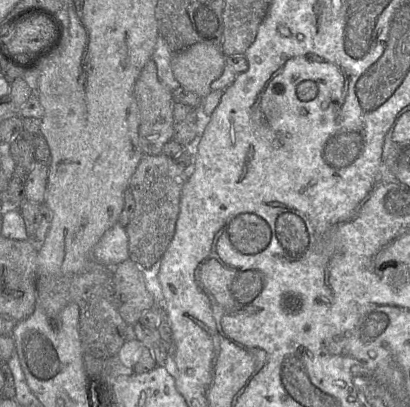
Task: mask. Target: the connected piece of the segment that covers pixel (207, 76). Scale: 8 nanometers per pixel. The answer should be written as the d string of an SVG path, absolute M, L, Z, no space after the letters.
M196 43L172 56L172 70L180 85L201 98L211 91L211 84L221 76L226 56L213 44Z

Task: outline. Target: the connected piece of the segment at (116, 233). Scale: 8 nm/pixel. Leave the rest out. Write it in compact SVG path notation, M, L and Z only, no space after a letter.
M116 223L108 229L93 248L92 258L109 267L128 259L128 236L125 227Z

